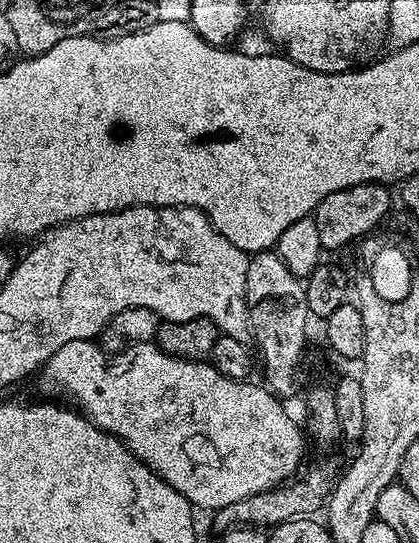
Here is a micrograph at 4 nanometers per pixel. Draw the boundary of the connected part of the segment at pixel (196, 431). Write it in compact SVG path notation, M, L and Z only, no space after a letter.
M86 338L74 340L70 344L62 344L62 348L58 348L58 352L54 352L48 358L39 371L38 377L40 377L41 384L50 393L65 394L66 397L73 398L77 402L75 405L78 407L79 413L83 414L89 422L92 422L100 430L107 430L115 438L119 438L128 447L131 454L136 455L141 462L146 463L152 469L153 474L157 474L163 482L170 483L179 494L184 495L186 501L192 503L193 507L200 509L201 506L202 509L208 510L207 512L221 510L226 508L226 504L246 500L246 496L254 496L272 490L275 486L283 486L297 473L295 470L299 468L300 461L304 458L305 431L300 426L296 427L295 420L284 411L284 406L280 403L283 401L271 390L263 385L255 386L255 381L252 380L239 382L222 376L222 372L215 370L207 361L191 362L185 358L171 358L152 342L133 342L132 345L125 346L123 350L111 354L101 349L95 341Z

